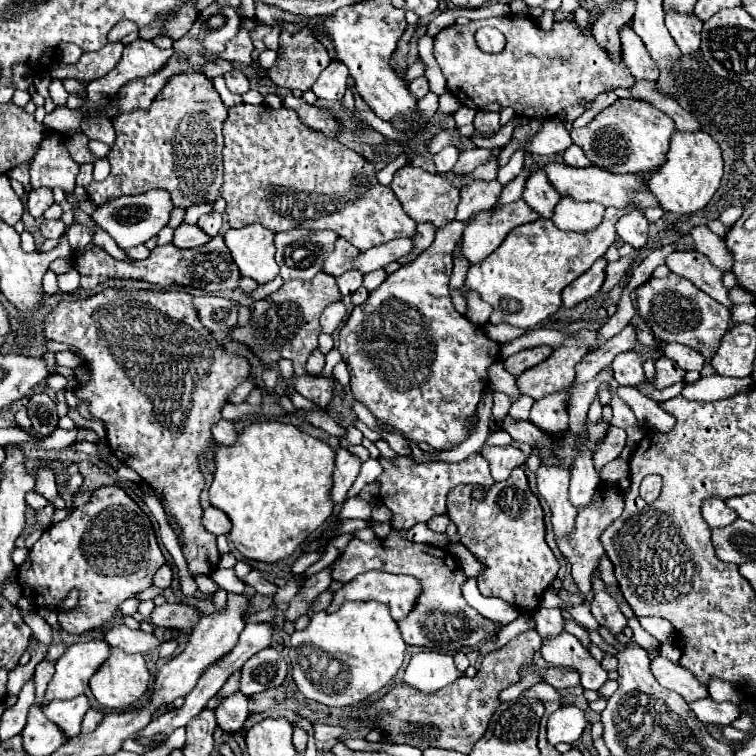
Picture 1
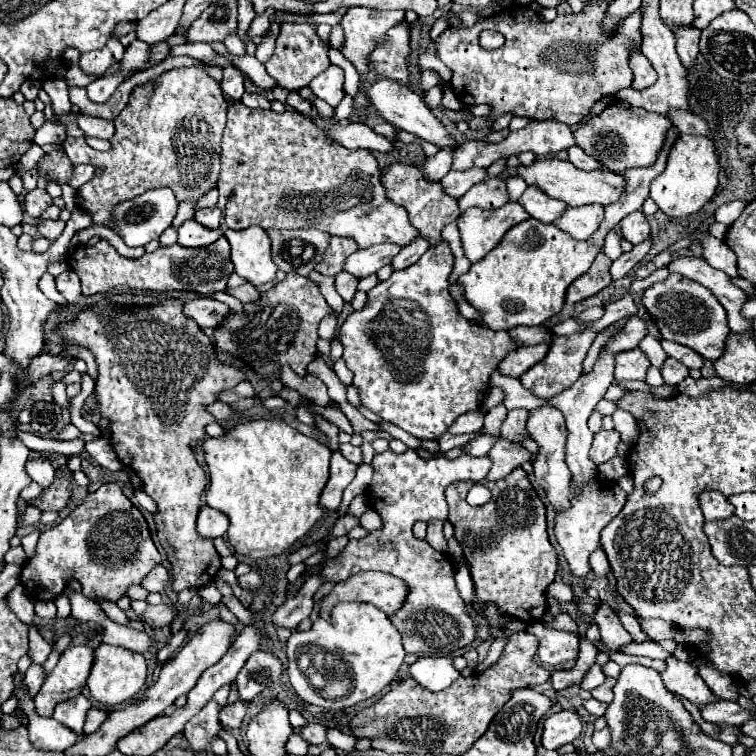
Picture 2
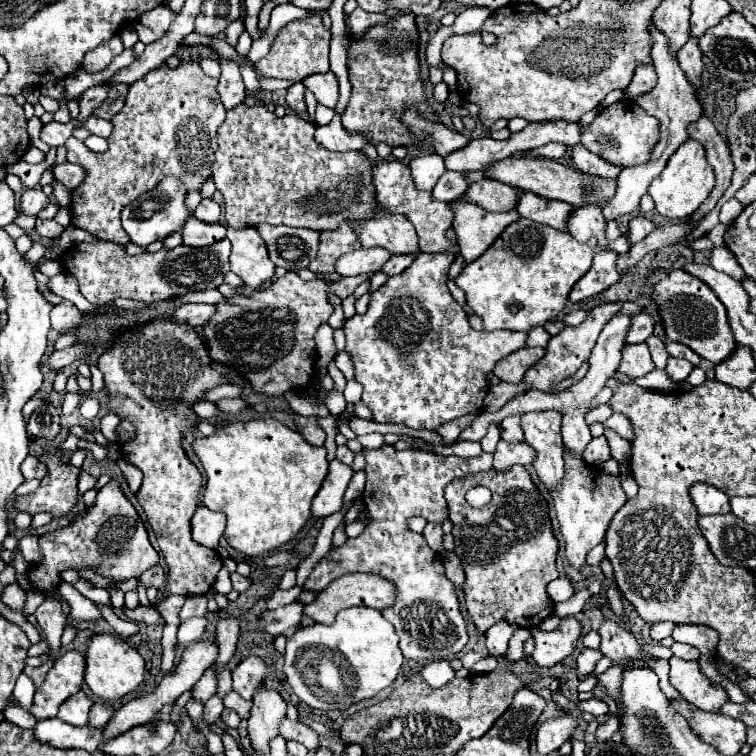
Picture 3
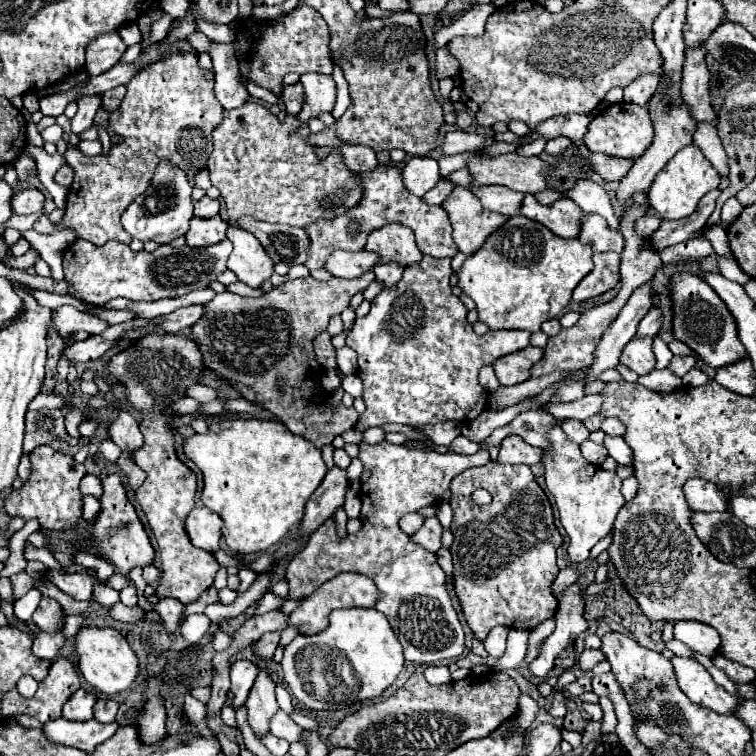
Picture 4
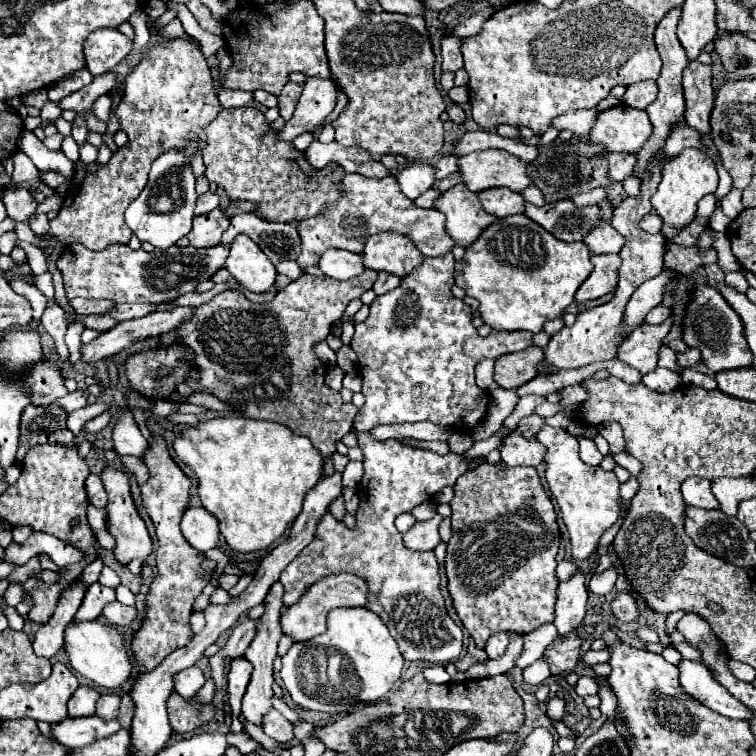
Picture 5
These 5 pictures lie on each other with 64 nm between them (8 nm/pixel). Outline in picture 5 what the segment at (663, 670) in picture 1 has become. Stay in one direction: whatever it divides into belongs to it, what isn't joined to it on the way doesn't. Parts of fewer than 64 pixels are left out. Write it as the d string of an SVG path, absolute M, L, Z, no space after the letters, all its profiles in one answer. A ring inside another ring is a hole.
M682 660L680 662L680 684L682 688L694 696L698 702L702 702L704 706L708 706L710 710L734 718L734 720L750 720L750 712L748 708L744 708L744 704L736 702L732 696L728 696L728 692L724 692L724 688L720 688L720 684L716 684L714 676L708 672L708 668L700 662L692 662L692 660Z

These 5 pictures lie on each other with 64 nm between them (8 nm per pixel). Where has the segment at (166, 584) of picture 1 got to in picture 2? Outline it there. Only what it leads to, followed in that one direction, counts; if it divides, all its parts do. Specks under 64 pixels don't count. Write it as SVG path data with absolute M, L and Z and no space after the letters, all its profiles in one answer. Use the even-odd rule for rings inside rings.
M158 564L156 568L152 568L152 572L148 576L144 576L144 584L140 584L140 586L148 592L162 592L166 588L168 580L170 580L168 570L162 564Z

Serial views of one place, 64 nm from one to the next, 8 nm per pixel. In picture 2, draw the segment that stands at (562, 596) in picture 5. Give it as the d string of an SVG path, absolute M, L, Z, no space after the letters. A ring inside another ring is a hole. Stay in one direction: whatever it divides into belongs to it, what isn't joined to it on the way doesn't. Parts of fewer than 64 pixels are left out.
M528 624L530 634L538 638L538 658L542 664L556 666L578 658L578 634L566 630L550 630L542 624Z

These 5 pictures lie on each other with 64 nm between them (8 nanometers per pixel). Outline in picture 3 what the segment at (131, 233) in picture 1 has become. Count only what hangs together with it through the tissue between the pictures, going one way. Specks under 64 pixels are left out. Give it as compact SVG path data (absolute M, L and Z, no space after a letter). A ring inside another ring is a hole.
M164 178L160 180L160 184L156 184L156 188L152 188L152 192L142 194L132 204L128 204L122 210L122 226L130 236L130 242L148 246L154 240L164 240L174 232L182 232L182 226L190 216L190 210L186 206L186 196L188 190L184 188L184 184L180 184L180 180Z

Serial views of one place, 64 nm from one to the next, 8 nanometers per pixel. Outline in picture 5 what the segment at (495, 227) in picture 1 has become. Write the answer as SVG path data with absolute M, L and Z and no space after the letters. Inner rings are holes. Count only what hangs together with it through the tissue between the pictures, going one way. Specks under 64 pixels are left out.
M456 184L440 194L440 200L436 200L434 208L446 216L448 236L464 248L468 248L486 226L496 222L492 214L484 212L478 196L464 184Z

